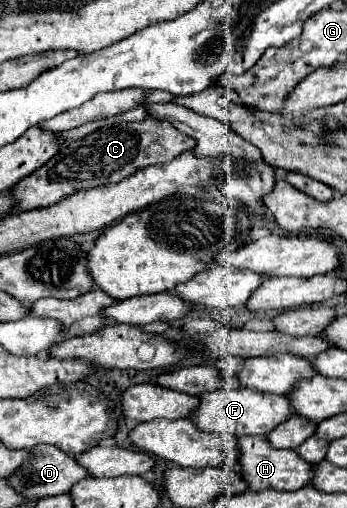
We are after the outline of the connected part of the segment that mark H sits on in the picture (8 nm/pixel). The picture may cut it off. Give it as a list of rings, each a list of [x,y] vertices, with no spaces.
[[[237,436],[237,472],[255,492],[259,490],[297,490],[309,484],[313,464],[297,458],[295,450],[277,450],[269,446],[267,436]]]

